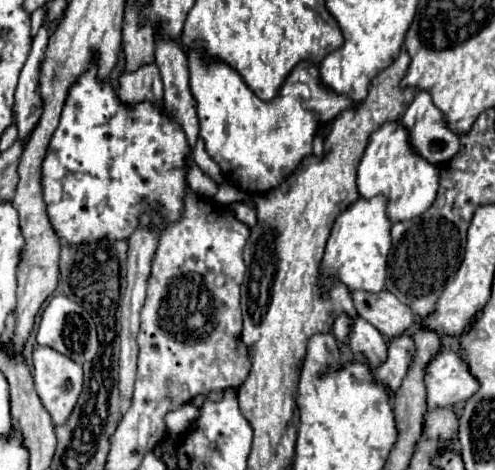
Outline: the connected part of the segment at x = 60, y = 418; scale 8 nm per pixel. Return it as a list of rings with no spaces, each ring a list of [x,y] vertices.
[[[38,347],[34,351],[34,383],[36,383],[36,391],[38,391],[44,407],[52,415],[54,425],[62,425],[62,423],[66,423],[68,415],[72,413],[72,409],[78,401],[78,395],[82,391],[82,365],[72,361],[66,355],[58,353],[56,349]]]

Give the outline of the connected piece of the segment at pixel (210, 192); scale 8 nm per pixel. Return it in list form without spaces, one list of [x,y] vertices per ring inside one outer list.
[[[190,159],[190,163],[188,163],[186,181],[188,181],[188,185],[190,185],[196,193],[200,193],[200,195],[204,195],[204,197],[214,197],[216,191],[218,191],[218,187],[214,185],[214,181],[212,181],[210,177],[206,177],[206,175],[198,169],[198,165],[194,163],[194,159]]]

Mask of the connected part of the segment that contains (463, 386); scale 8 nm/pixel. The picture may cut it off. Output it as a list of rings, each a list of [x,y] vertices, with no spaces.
[[[440,351],[426,367],[428,407],[448,407],[468,401],[478,389],[478,379],[470,373],[460,351]]]

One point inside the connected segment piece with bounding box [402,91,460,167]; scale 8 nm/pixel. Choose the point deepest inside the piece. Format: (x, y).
(429, 137)

